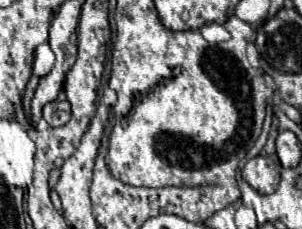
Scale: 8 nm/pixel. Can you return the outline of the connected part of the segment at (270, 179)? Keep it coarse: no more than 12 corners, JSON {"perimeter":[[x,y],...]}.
{"perimeter":[[266,156],[242,168],[242,178],[260,194],[272,194],[280,180]]}

